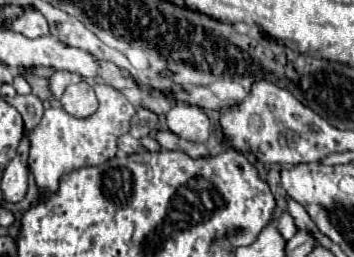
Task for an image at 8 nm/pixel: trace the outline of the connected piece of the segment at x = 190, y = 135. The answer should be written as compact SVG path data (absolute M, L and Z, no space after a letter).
M176 103L166 115L166 123L172 133L192 143L206 143L210 135L208 117L194 105Z

